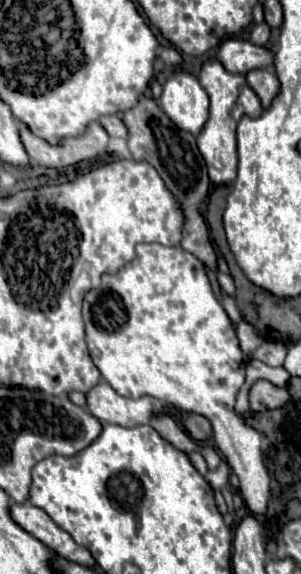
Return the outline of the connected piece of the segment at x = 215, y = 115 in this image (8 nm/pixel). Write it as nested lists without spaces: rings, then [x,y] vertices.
[[[218,61],[206,63],[200,71],[200,85],[210,97],[210,117],[198,135],[198,147],[202,149],[202,157],[206,161],[208,173],[212,183],[216,185],[230,185],[236,177],[236,165],[238,165],[238,155],[236,155],[236,125],[242,115],[258,117],[262,113],[260,101],[256,93],[246,85],[244,75],[234,75],[226,73]]]

